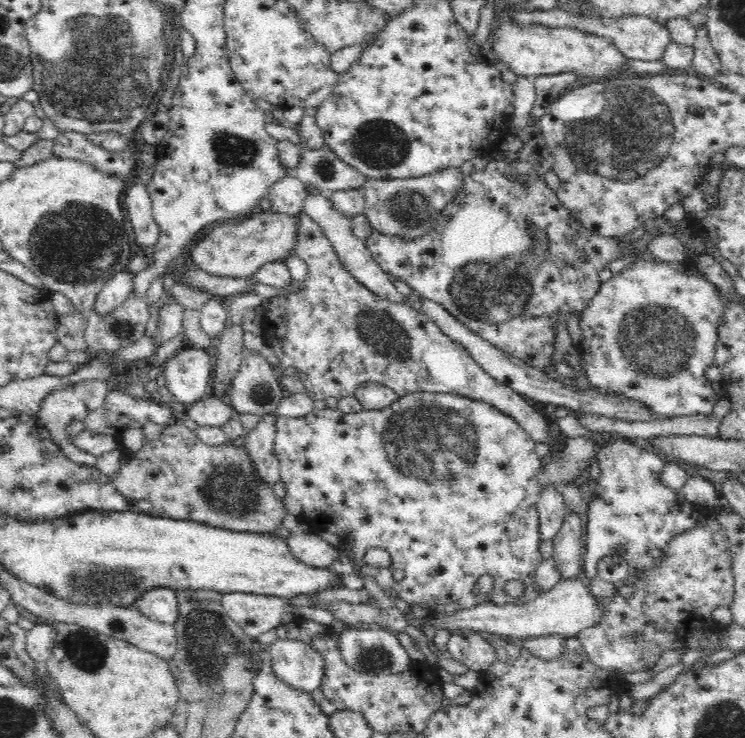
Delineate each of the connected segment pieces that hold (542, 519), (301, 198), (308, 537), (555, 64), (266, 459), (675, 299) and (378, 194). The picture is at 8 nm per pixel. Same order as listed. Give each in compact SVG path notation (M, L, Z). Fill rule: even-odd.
M549 487L540 493L536 502L540 530L540 541L552 541L565 522L567 510L563 494Z
M284 175L270 186L267 198L270 209L278 214L296 217L303 210L307 197L304 183L295 175Z
M318 528L307 532L296 532L287 538L287 542L298 559L312 566L330 566L342 554L339 547L336 548L326 540L322 540L322 536L318 534Z
M497 3L494 17L498 16L498 28L492 30L492 52L496 59L506 64L506 68L517 76L530 76L531 78L548 75L574 72L583 77L606 78L606 76L620 76L620 68L624 66L626 57L616 50L608 39L602 39L571 27L547 27L543 24L519 24L513 16L513 11L502 10L502 4Z
M266 413L260 417L259 422L246 434L245 447L261 478L274 486L281 480L279 460L274 452L278 414Z
M636 255L636 259L630 266L626 266L622 272L612 274L610 280L599 284L597 291L578 314L580 330L582 330L582 342L580 342L580 346L576 347L582 353L584 376L588 378L589 386L595 388L600 394L613 394L613 396L623 396L627 400L633 400L643 406L645 412L649 412L655 418L671 419L677 416L712 416L716 400L721 398L721 396L712 388L712 380L706 376L706 370L715 362L720 326L726 322L724 312L726 312L726 297L724 297L724 293L718 290L718 287L707 278L707 275L702 270L698 269L694 258L689 257L688 260L682 262L664 262L660 259L650 262L650 260L639 258Z
M460 167L434 171L418 178L368 178L363 186L363 215L373 230L385 236L399 236L407 240L424 237L438 222L443 208L460 192L463 178Z

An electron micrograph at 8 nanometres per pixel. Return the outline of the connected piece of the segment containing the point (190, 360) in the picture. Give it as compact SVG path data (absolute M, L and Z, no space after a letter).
M185 347L166 360L161 370L175 400L192 404L210 394L212 355L210 351Z

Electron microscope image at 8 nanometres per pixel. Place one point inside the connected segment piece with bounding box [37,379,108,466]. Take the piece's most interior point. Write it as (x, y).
(60, 407)

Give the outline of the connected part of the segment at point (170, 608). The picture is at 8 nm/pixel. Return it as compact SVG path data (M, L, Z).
M156 588L148 590L134 604L135 608L152 621L174 625L179 620L179 604L175 590Z

